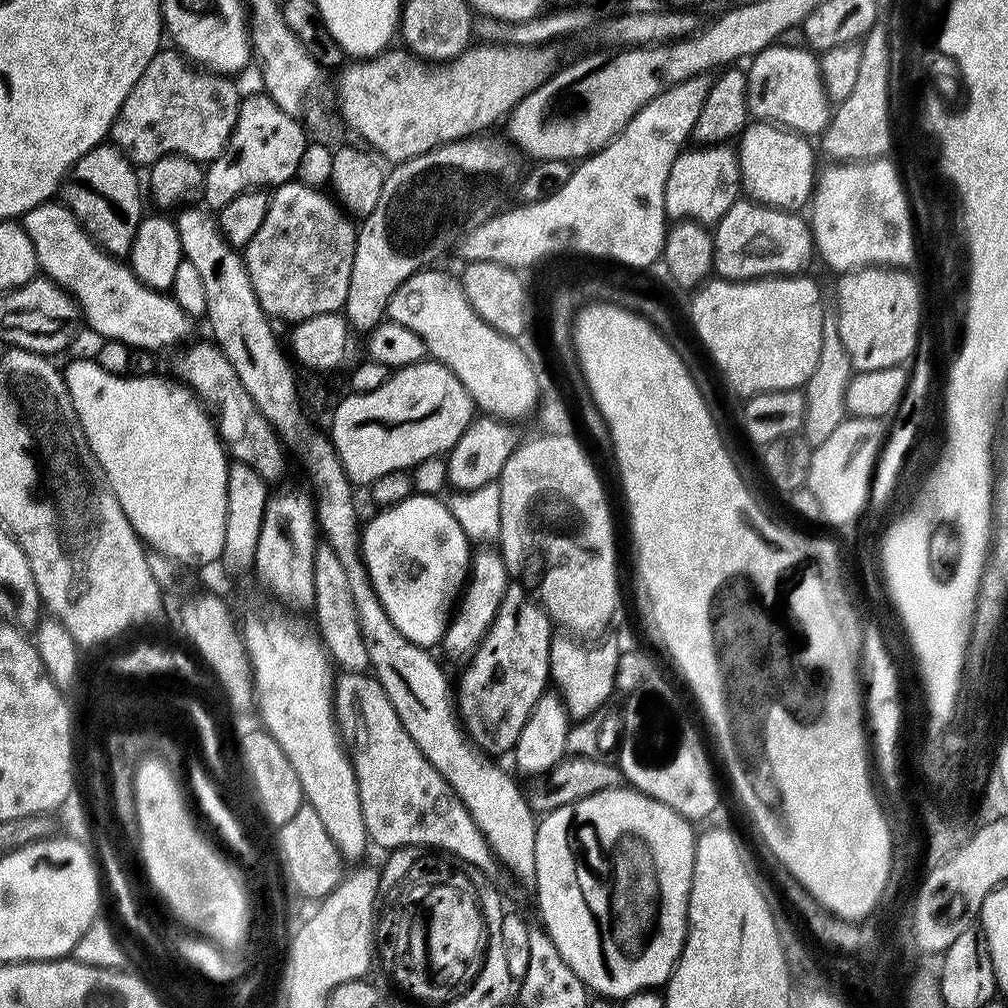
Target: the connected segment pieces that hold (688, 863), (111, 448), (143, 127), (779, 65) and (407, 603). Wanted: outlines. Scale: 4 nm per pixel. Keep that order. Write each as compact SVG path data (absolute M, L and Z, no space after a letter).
M621 786L602 790L598 794L590 794L590 798L582 798L576 804L567 804L547 813L537 823L536 845L534 846L534 866L536 867L536 904L540 907L540 920L545 932L550 934L554 946L558 946L558 954L578 974L585 988L604 998L627 998L636 992L647 992L667 985L680 952L684 949L684 939L688 936L688 895L694 874L694 850L697 833L692 832L693 825L679 816L670 806L637 792L631 786Z
M92 358L70 361L62 375L80 429L137 537L145 545L153 544L159 555L184 566L201 566L221 559L228 517L230 457L213 417L200 409L197 397L183 383L171 384L160 374L115 376L102 370Z
M161 50L146 66L142 78L130 90L126 102L112 123L110 140L133 165L151 166L164 156L179 154L191 160L211 162L224 152L236 119L240 113L242 92L236 89L235 79L224 74L213 74L193 66L179 51Z
M777 42L751 57L746 75L748 111L757 121L779 125L808 138L819 137L827 128L830 101L821 82L819 59L807 47L787 48L784 42Z
M413 494L406 497L402 502L385 507L368 525L363 525L362 531L359 533L360 550L364 557L364 569L368 572L370 582L376 591L376 597L382 602L382 606L386 610L386 614L390 618L390 622L394 622L394 626L398 626L400 633L406 638L410 638L410 642L414 642L420 648L431 649L432 644L439 645L444 638L444 632L448 628L448 621L453 615L454 609L457 607L458 601L466 587L466 581L470 575L470 541L468 535L462 530L462 526L458 526L458 522L454 518L451 507L447 503L443 504L443 499L434 496L421 496Z

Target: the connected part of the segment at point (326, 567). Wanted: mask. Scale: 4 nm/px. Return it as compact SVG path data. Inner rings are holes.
M327 546L317 547L314 558L315 612L314 622L324 646L328 649L329 657L345 671L364 672L369 667L366 638L362 638L362 626L358 622L358 610L354 610L350 582L346 582L346 570L342 562L338 562L338 554L334 554L334 550Z

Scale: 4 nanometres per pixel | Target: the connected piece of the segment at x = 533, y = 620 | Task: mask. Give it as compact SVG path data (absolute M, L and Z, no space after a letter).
M519 582L509 583L494 622L463 665L460 688L458 684L454 692L458 719L465 733L476 732L475 743L484 750L492 748L491 755L496 758L515 749L526 718L530 718L538 698L544 696L550 684L548 671L554 625L543 607L528 597L528 592Z

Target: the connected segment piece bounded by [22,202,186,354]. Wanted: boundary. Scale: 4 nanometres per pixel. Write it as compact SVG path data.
M49 202L34 206L34 210L25 212L22 223L32 245L36 251L36 262L39 271L47 279L60 285L73 300L76 301L81 313L83 323L88 323L94 331L104 340L117 340L127 344L135 350L146 348L149 352L159 353L159 348L166 348L176 340L176 331L186 321L186 314L176 305L171 295L163 291L147 288L138 277L134 275L131 267L123 259L110 256L91 236L85 232L71 208L63 203Z

